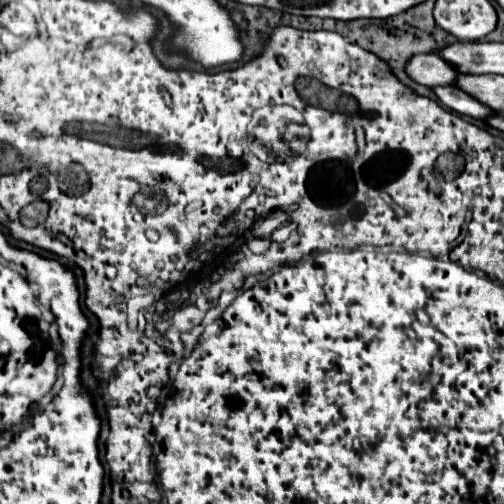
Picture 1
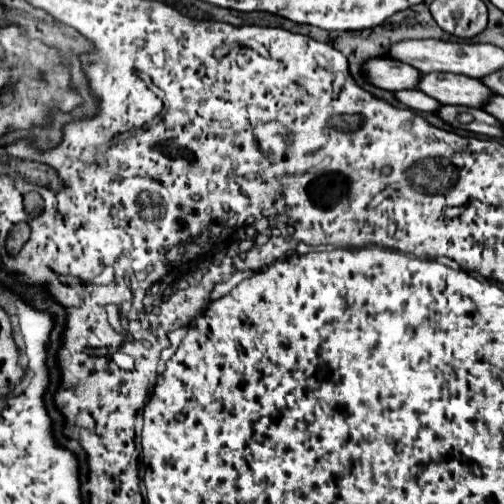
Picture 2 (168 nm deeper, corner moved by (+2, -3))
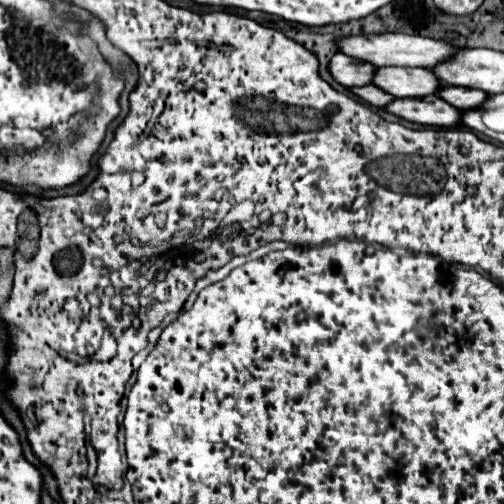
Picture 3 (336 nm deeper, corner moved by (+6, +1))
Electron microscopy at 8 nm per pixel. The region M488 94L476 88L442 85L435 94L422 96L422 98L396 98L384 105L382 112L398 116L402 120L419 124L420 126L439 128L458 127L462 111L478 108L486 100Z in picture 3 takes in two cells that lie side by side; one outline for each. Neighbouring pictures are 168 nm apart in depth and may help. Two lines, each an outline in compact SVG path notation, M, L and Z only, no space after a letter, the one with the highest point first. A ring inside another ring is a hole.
M452 85L440 86L435 95L461 111L478 108L479 105L483 104L483 100L488 97L488 94L482 90Z
M435 94L422 98L396 98L384 105L382 112L420 126L439 128L458 127L462 111L441 100Z

